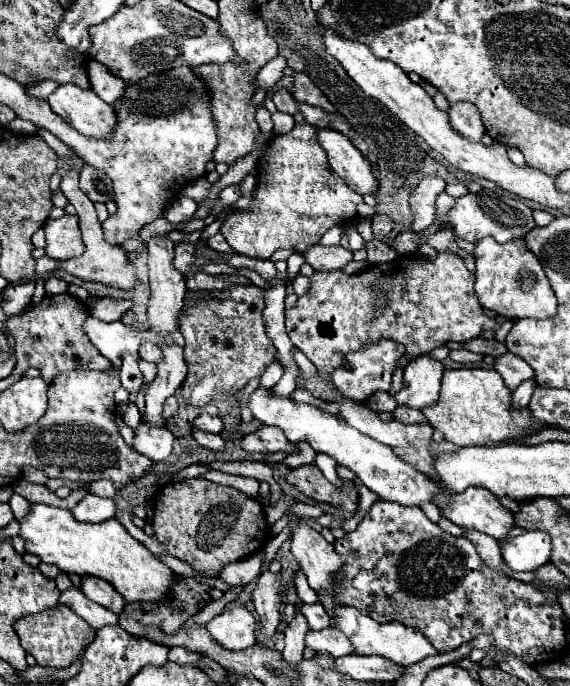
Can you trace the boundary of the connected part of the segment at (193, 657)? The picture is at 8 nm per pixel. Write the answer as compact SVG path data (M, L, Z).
M171 647L171 651L169 651L169 661L175 661L175 663L179 663L179 665L185 665L185 663L197 665L197 659L199 659L197 653L185 651L185 649L181 649L181 647Z

